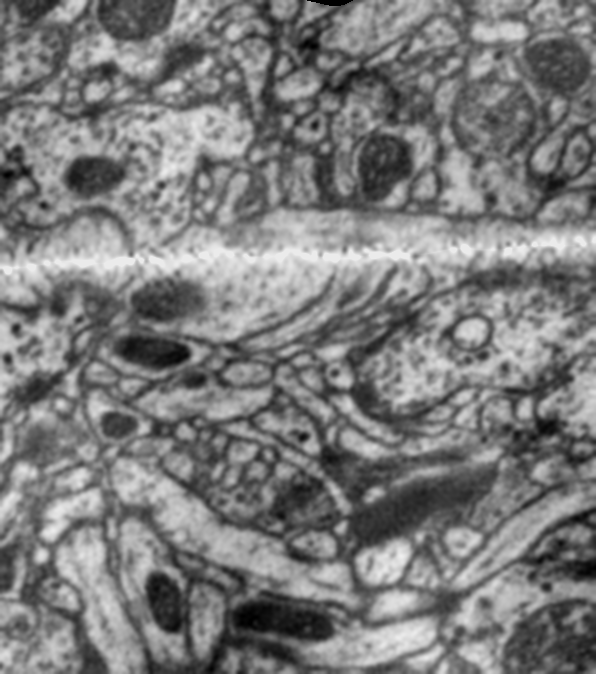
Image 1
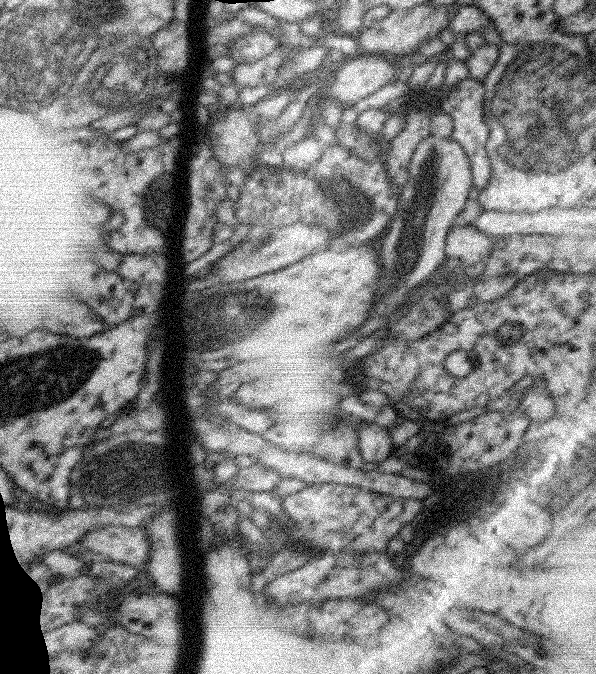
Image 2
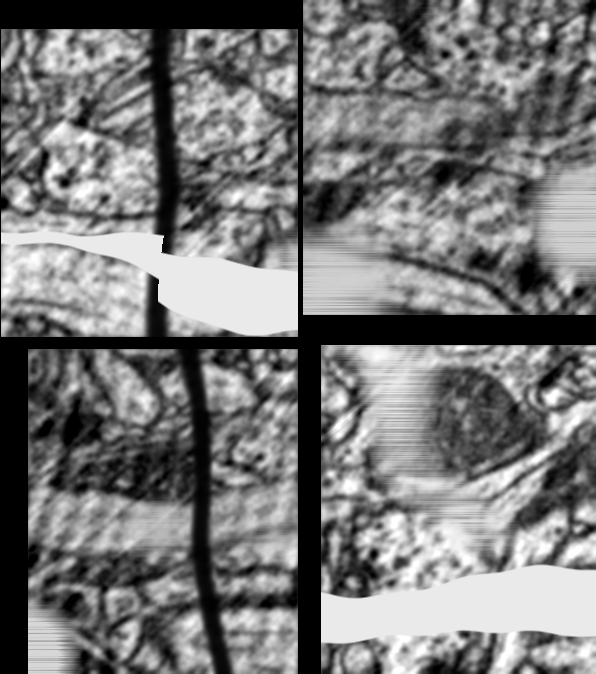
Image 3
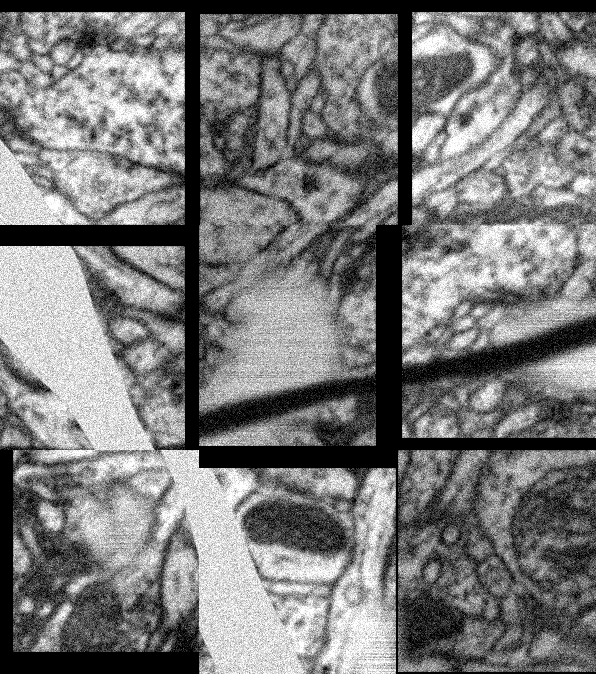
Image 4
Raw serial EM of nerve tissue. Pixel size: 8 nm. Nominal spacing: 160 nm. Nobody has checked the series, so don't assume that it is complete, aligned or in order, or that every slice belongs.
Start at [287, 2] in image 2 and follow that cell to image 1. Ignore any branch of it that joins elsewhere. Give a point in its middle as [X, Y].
[284, 6]

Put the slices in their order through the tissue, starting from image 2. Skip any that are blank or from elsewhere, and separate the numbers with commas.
2, 1, 4, 3

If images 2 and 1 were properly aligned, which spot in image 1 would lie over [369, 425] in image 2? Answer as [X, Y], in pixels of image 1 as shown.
[325, 415]

